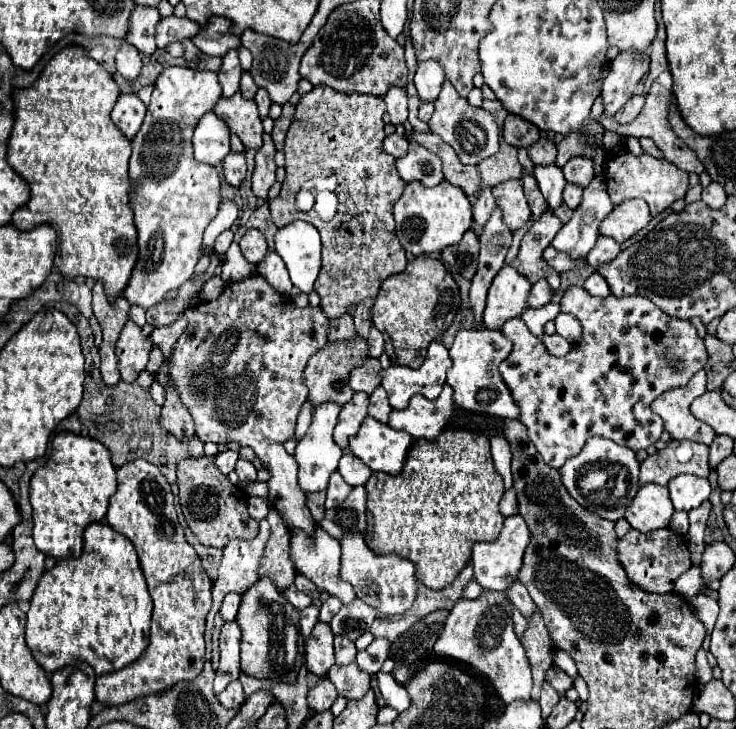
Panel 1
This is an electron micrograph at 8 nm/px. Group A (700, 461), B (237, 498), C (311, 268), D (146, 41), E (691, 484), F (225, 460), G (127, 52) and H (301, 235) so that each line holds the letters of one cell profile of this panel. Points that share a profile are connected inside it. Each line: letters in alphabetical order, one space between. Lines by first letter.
A
B
C H
D
E
F
G

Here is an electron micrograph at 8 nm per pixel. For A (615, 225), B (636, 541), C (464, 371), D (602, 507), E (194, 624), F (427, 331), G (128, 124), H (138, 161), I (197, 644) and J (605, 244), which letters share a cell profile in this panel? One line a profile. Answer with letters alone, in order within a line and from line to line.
A
B
C
D
E I
F
G
H
J

